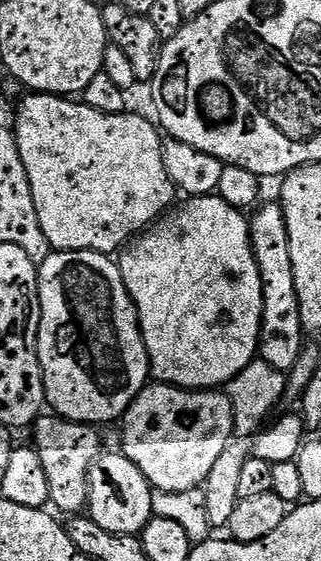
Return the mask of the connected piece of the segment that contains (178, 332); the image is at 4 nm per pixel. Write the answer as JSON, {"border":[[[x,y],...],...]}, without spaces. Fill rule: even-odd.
{"border":[[[219,195],[192,196],[187,202],[189,203],[184,209],[177,210],[178,208],[176,208],[170,215],[164,216],[154,227],[148,228],[138,239],[132,240],[118,254],[117,264],[125,287],[131,296],[131,302],[135,304],[135,311],[139,315],[139,329],[143,333],[149,369],[154,380],[181,389],[211,391],[234,381],[235,376],[246,365],[252,364],[256,360],[263,327],[263,274],[259,272],[257,253],[251,250],[251,229],[247,226],[246,219],[242,217],[244,214],[238,208],[224,201]]]}

